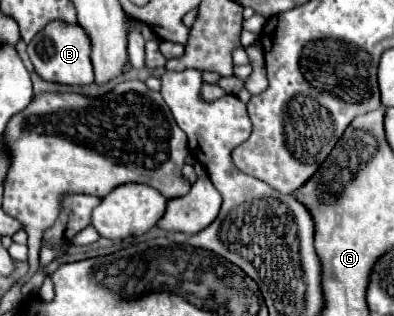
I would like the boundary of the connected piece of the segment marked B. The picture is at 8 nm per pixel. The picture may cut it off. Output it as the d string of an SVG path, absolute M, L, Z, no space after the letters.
M51 21L33 37L27 49L35 71L45 81L57 81L65 85L89 85L93 81L93 65L91 65L91 41L85 29L81 25L63 23L63 21Z

